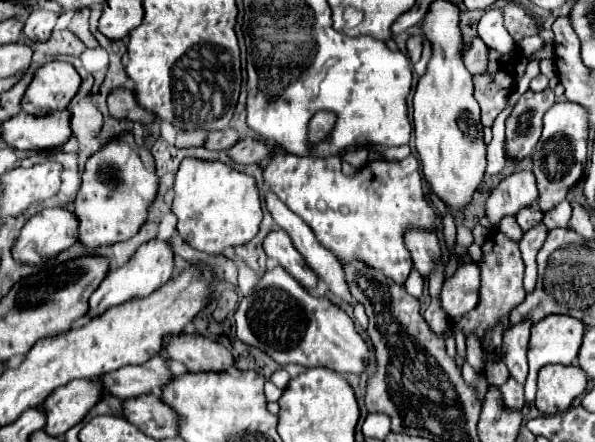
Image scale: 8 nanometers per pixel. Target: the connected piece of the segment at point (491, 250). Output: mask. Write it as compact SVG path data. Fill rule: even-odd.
M496 231L486 241L482 251L484 251L484 261L480 263L480 271L482 271L480 303L478 303L478 307L474 311L466 313L460 321L452 323L452 327L448 331L448 337L454 335L454 327L460 327L464 333L474 331L478 337L482 337L486 333L486 329L496 325L498 319L506 319L510 315L510 309L514 309L514 305L518 305L526 297L526 291L522 287L524 263L522 263L522 257L520 257L518 243L512 241L510 237L506 237L502 231Z

